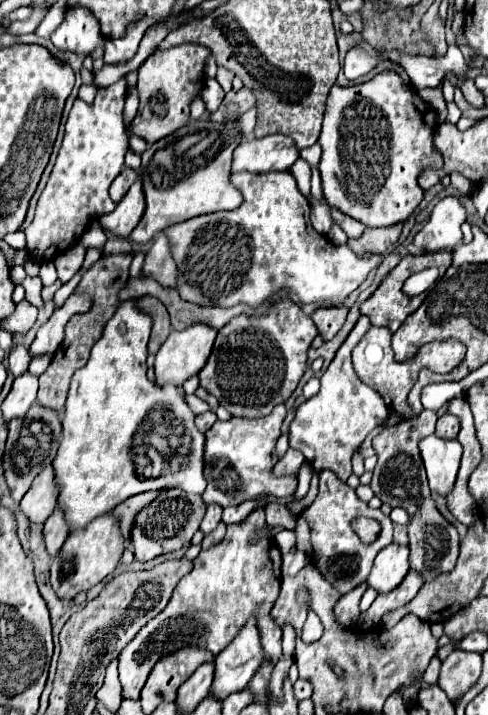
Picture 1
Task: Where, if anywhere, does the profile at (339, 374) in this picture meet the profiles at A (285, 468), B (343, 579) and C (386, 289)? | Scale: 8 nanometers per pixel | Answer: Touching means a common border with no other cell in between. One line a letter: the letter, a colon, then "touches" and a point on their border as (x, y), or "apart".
A: touches (300, 452)
B: touches (334, 474)
C: touches (368, 319)

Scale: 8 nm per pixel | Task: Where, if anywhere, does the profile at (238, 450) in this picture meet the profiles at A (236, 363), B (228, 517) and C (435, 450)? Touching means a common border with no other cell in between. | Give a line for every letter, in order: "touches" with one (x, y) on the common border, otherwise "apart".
A: touches (258, 417)
B: touches (241, 504)
C: apart

